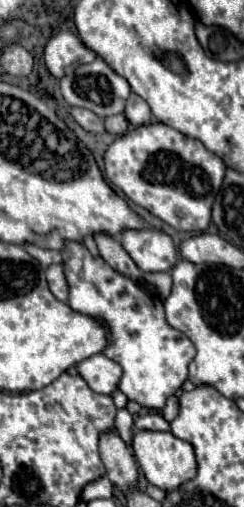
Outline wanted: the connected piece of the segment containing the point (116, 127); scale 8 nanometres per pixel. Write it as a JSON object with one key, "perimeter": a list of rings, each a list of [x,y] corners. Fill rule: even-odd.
{"perimeter":[[[123,115],[105,117],[103,123],[105,123],[105,129],[107,129],[109,133],[113,133],[113,135],[121,135],[121,133],[125,133],[127,127],[129,127],[129,123],[127,123],[127,119],[125,119]]]}

